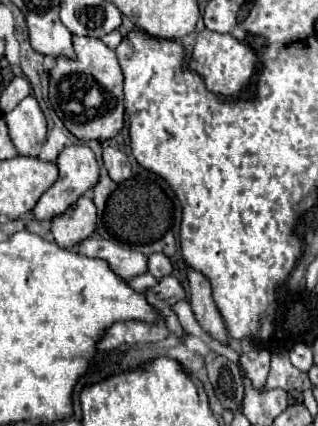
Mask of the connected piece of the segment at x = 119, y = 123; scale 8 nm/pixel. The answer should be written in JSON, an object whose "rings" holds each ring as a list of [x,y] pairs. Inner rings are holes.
{"rings":[[[74,36],[76,58],[58,56],[50,70],[50,102],[64,126],[80,140],[110,140],[124,126],[124,104],[122,104],[122,70],[118,66],[116,52],[110,50],[100,38]],[[98,86],[104,92],[104,100],[96,108],[84,106],[86,92]]]}

